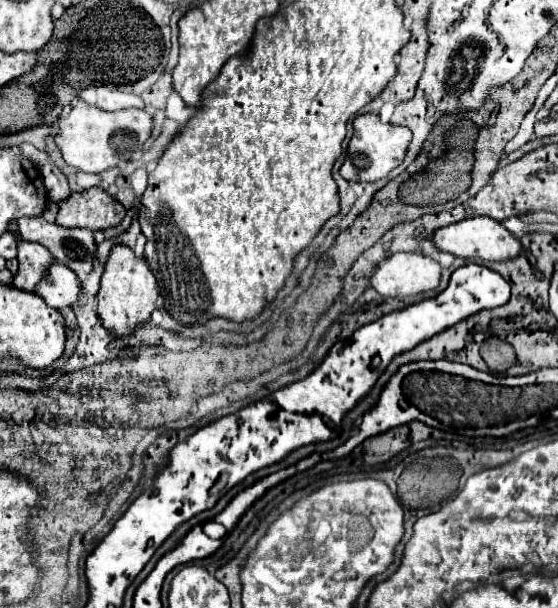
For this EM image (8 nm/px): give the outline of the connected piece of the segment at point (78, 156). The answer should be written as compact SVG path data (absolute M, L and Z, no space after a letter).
M94 84L79 93L90 104L75 100L71 112L65 118L59 118L61 132L55 136L65 162L85 172L103 172L115 168L119 162L133 160L153 132L153 116L143 108L125 108L117 112L105 112L97 108L97 90L100 85Z

